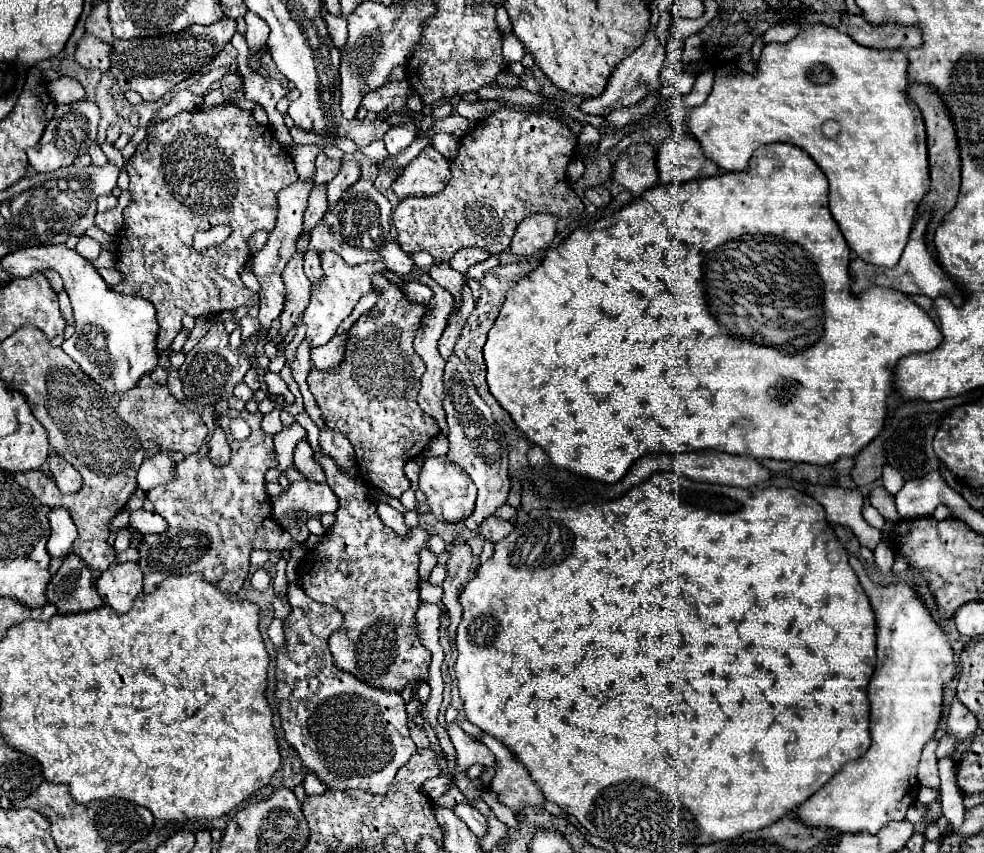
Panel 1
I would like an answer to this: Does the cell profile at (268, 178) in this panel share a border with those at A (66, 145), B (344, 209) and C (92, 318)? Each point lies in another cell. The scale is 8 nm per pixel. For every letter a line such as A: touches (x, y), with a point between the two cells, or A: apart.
A: apart
B: apart
C: touches (152, 306)

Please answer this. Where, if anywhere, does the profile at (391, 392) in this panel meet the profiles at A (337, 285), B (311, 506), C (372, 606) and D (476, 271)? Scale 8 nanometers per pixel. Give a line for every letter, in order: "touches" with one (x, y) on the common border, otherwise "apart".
A: touches (373, 278)
B: apart
C: touches (363, 481)
D: apart

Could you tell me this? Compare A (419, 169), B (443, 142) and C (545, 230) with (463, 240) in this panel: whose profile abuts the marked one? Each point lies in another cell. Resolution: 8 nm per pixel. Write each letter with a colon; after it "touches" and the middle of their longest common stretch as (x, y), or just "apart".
A: touches (434, 193)
B: touches (457, 150)
C: touches (527, 217)

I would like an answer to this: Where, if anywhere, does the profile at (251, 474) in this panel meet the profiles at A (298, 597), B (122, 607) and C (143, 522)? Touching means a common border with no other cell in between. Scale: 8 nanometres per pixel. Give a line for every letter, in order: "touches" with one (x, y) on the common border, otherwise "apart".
A: apart
B: touches (142, 574)
C: touches (164, 520)

